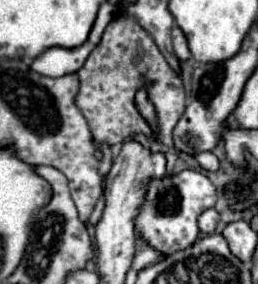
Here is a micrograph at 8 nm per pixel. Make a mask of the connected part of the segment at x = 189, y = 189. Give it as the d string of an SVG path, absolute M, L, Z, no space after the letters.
M183 170L177 176L165 176L163 180L151 180L147 200L139 212L139 222L135 222L137 234L141 234L149 246L157 248L163 256L189 248L197 236L197 218L207 208L213 208L217 200L217 190L203 172Z

